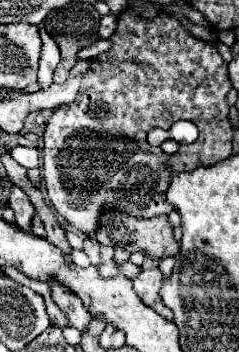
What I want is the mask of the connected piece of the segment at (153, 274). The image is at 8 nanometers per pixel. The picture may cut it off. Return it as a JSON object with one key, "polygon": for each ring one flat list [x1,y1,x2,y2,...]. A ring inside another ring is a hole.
{"polygon":[[150,268,150,270,142,270,136,278,134,278,134,290,138,292,138,296,142,298,142,302,150,308,154,308,160,316,164,316,166,320,172,320,174,314,166,308,166,304,162,304,162,298,158,294,158,290,162,288,162,274,158,268]]}

